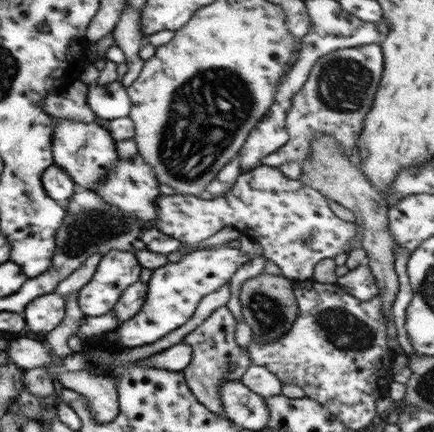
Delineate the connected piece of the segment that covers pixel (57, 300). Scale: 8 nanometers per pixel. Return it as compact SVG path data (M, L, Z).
M58 292L34 298L24 308L25 322L35 334L49 334L65 314L65 296Z

